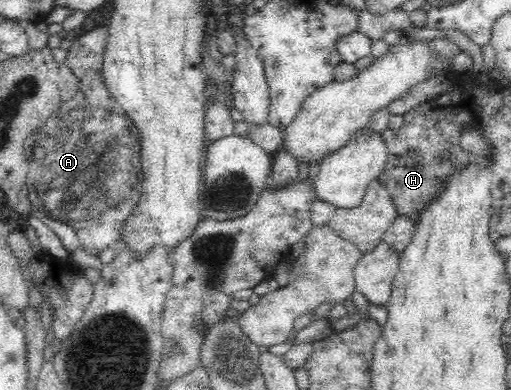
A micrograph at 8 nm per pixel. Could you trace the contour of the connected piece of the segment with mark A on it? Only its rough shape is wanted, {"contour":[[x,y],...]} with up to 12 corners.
{"contour":[[107,27],[25,143],[31,203],[96,257],[142,191],[139,131],[103,80]]}

